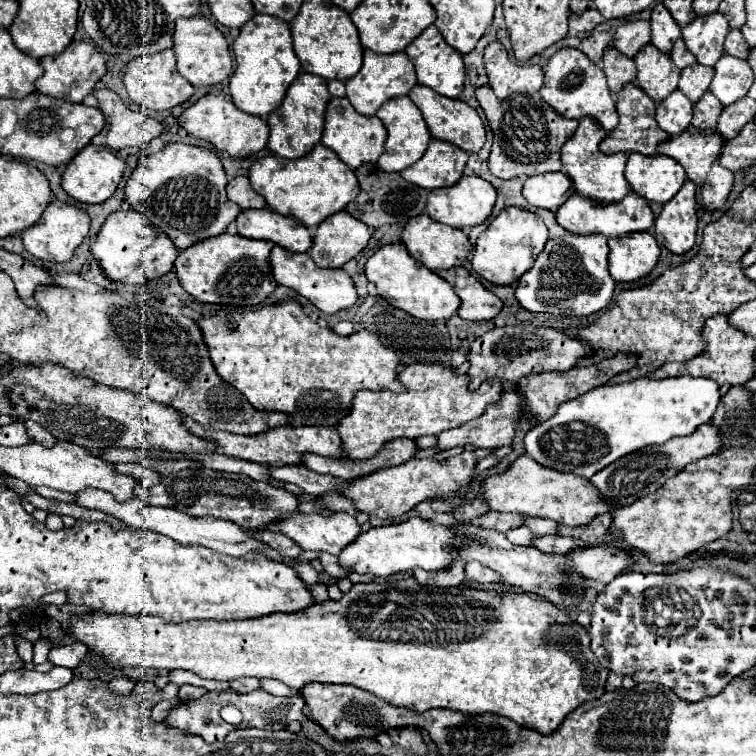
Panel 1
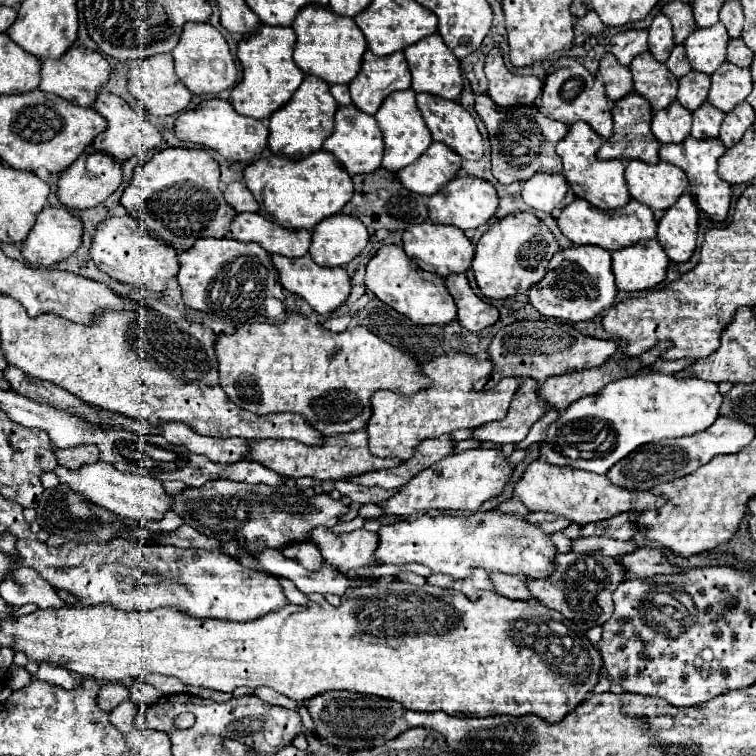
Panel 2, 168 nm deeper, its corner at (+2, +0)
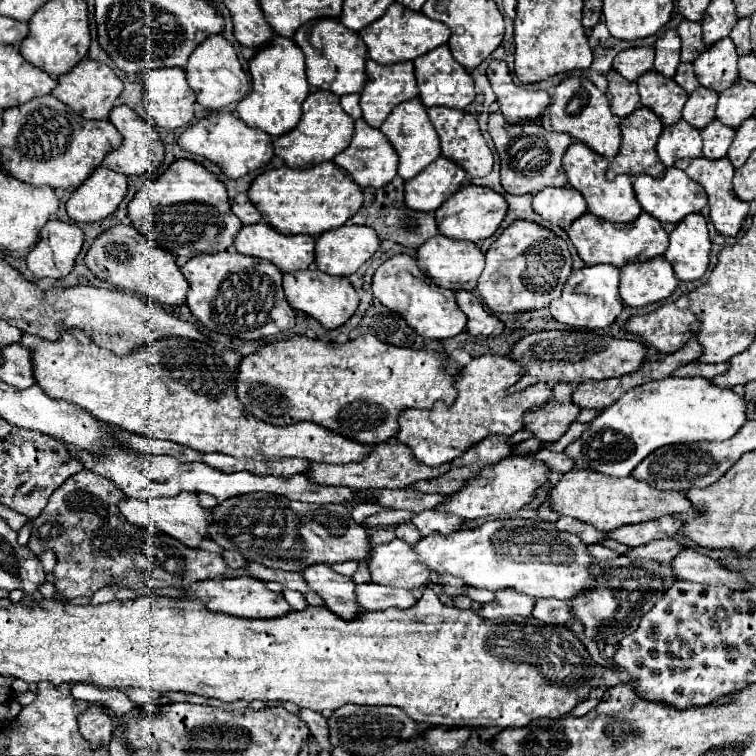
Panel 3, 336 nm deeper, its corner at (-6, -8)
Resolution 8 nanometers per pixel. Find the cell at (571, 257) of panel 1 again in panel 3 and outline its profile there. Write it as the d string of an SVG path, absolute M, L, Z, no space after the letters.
M584 266L568 278L562 296L550 304L552 318L574 328L606 328L622 312L624 304L618 294L620 270L614 266Z

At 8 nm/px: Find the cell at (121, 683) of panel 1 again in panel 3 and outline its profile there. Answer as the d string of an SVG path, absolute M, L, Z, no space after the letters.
M92 704L84 710L82 716L78 716L80 722L80 734L88 740L90 748L98 750L102 746L110 744L112 738L112 722L110 716L102 710L100 704Z

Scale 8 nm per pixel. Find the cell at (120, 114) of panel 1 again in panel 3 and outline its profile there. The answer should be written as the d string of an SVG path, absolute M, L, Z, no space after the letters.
M118 104L112 112L110 112L110 122L118 128L118 132L124 136L124 142L118 150L110 152L104 160L102 160L102 166L104 168L110 168L114 172L120 172L124 176L132 176L132 174L144 174L144 172L150 172L150 170L156 170L162 160L164 160L164 146L160 142L160 136L158 132L142 118L138 116L132 108L124 106L124 104Z

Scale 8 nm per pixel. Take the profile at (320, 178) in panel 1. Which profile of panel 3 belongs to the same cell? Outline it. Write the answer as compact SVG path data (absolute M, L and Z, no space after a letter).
M322 162L306 170L294 170L288 166L266 170L252 182L248 198L274 230L308 236L320 236L326 230L340 228L362 206L360 186L334 162Z

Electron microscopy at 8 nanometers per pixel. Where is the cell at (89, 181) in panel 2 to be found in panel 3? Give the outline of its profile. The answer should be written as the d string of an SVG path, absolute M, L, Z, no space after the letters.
M98 166L84 182L74 190L66 202L66 212L74 222L98 222L110 216L128 192L124 174Z

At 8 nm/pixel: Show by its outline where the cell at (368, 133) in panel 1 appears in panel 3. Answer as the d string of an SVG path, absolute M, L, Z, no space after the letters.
M360 118L360 120L356 120L356 130L354 130L352 144L334 158L334 164L340 166L340 168L344 168L354 178L354 182L360 188L366 188L366 186L370 186L370 188L382 188L382 186L390 184L392 178L396 176L398 154L396 154L396 150L392 148L392 144L388 142L388 138L380 130L370 128Z

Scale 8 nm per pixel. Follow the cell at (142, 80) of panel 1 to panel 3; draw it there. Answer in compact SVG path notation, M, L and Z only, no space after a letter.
M160 68L146 72L144 106L162 128L188 126L194 120L196 94L186 82L182 68Z

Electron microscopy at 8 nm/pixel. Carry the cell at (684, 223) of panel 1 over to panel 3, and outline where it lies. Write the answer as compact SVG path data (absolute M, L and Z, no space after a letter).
M690 214L670 234L670 246L664 254L670 260L678 280L700 280L710 264L710 236L702 214Z

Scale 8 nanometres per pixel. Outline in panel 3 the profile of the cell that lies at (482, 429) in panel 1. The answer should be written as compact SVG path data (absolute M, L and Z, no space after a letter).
M556 384L552 400L544 408L526 414L526 428L530 428L536 438L546 442L556 442L558 438L562 438L580 414L580 406L574 406L570 398L572 392L574 386Z

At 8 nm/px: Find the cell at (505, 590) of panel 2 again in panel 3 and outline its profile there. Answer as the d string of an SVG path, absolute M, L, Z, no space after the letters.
M552 598L536 600L532 616L546 622L546 624L566 624L566 622L574 620L574 614L570 612L570 604L560 602L560 600L552 600Z

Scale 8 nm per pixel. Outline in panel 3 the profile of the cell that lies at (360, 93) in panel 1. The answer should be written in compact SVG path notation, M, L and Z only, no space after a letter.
M366 60L366 74L368 82L360 94L360 106L362 106L362 118L372 126L380 128L382 122L388 118L388 114L406 100L412 100L418 96L418 86L414 78L414 64L412 62L402 62L402 64L390 64L382 66L374 60Z

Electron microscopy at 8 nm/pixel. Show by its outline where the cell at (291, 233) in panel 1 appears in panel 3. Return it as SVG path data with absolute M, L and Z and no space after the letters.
M266 222L242 226L234 248L244 256L270 260L284 274L306 270L314 262L314 238L278 234L272 226L266 226Z

